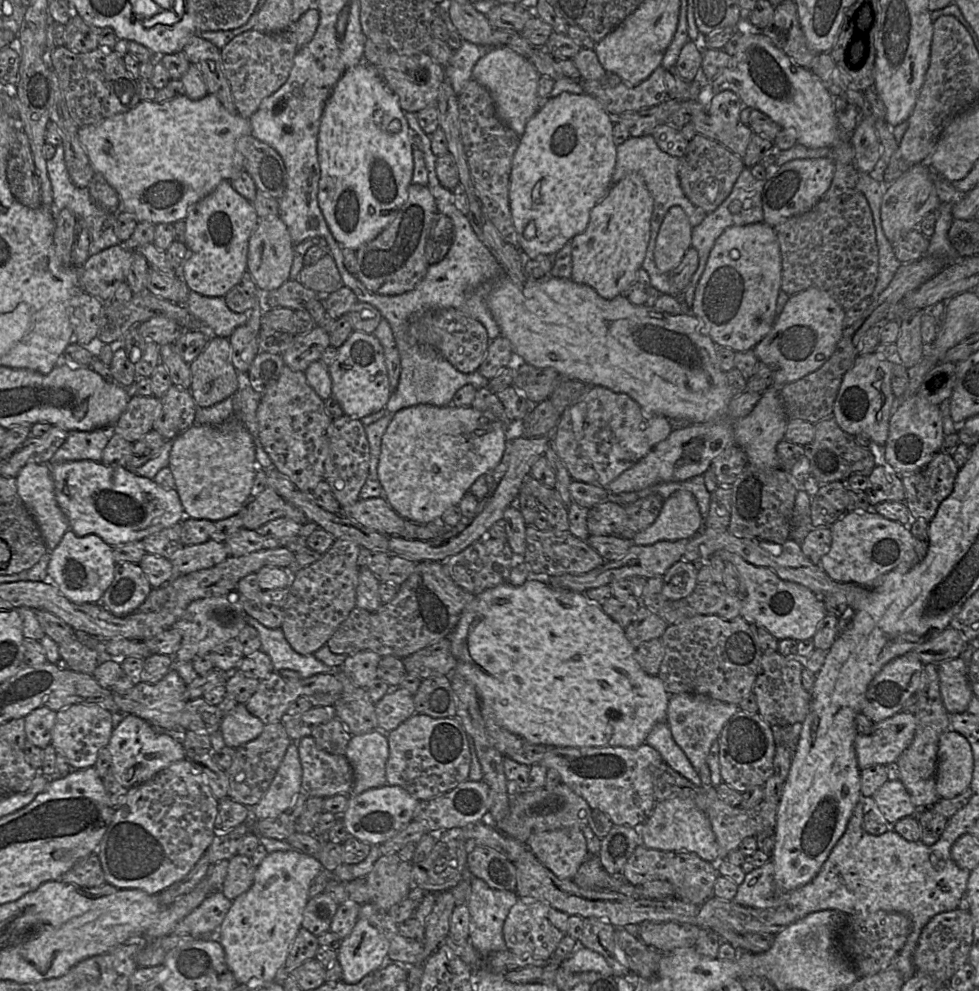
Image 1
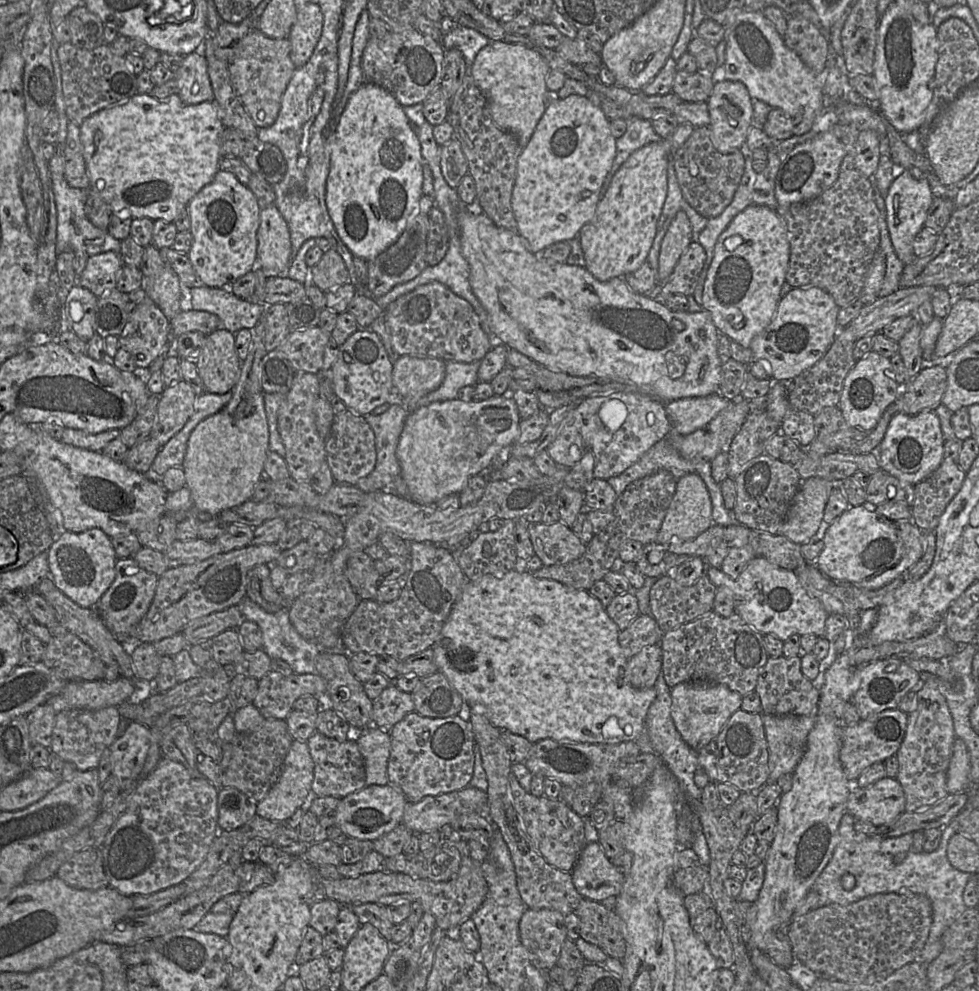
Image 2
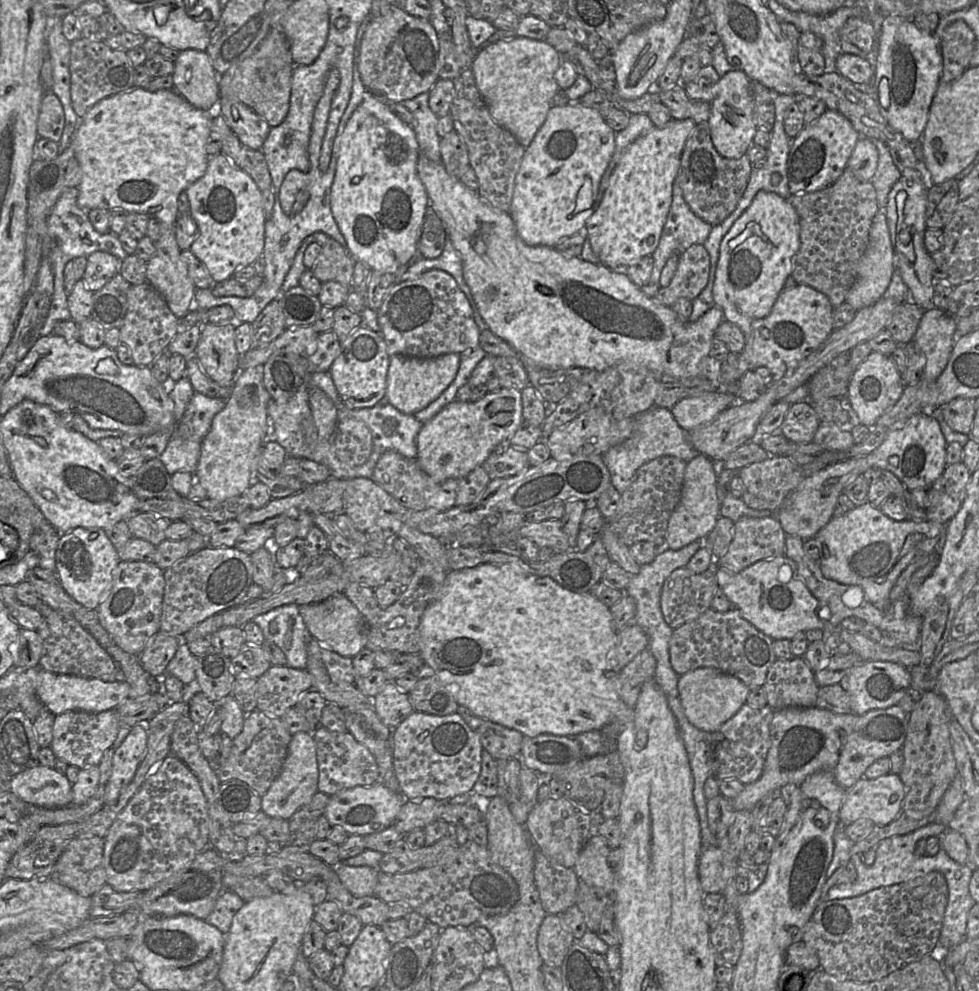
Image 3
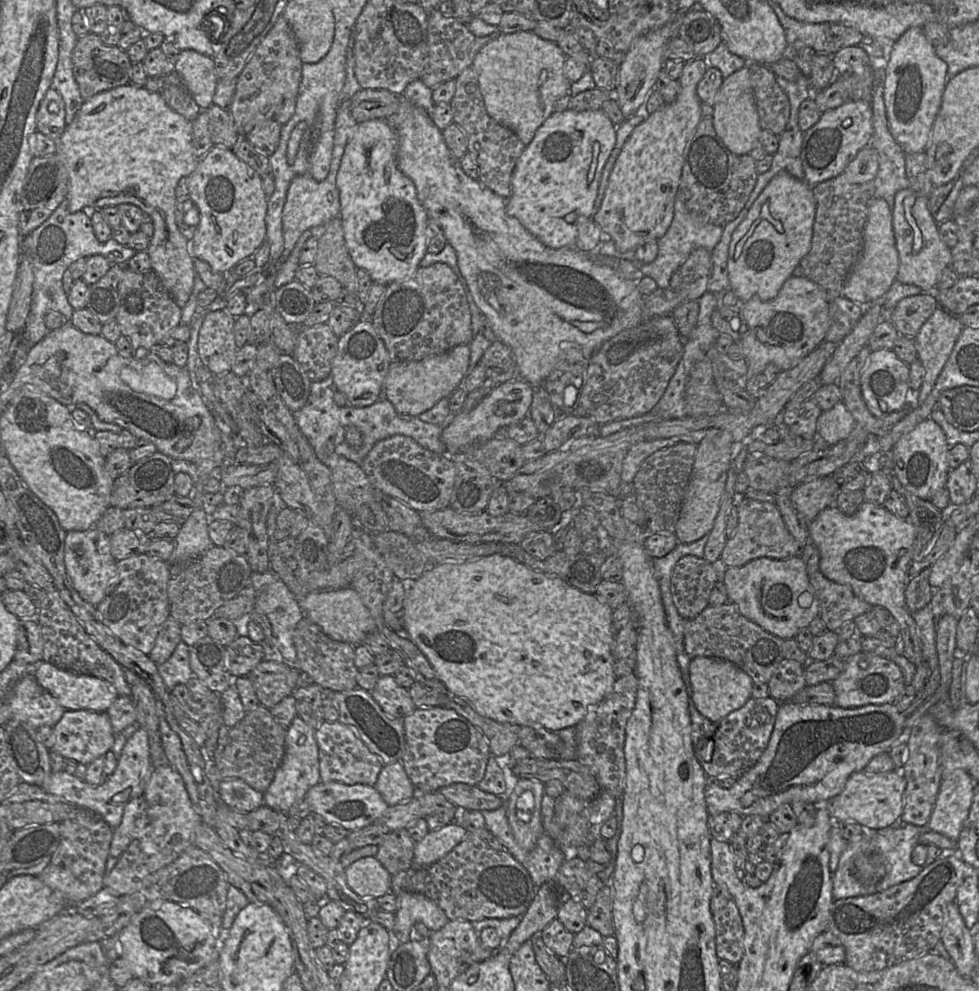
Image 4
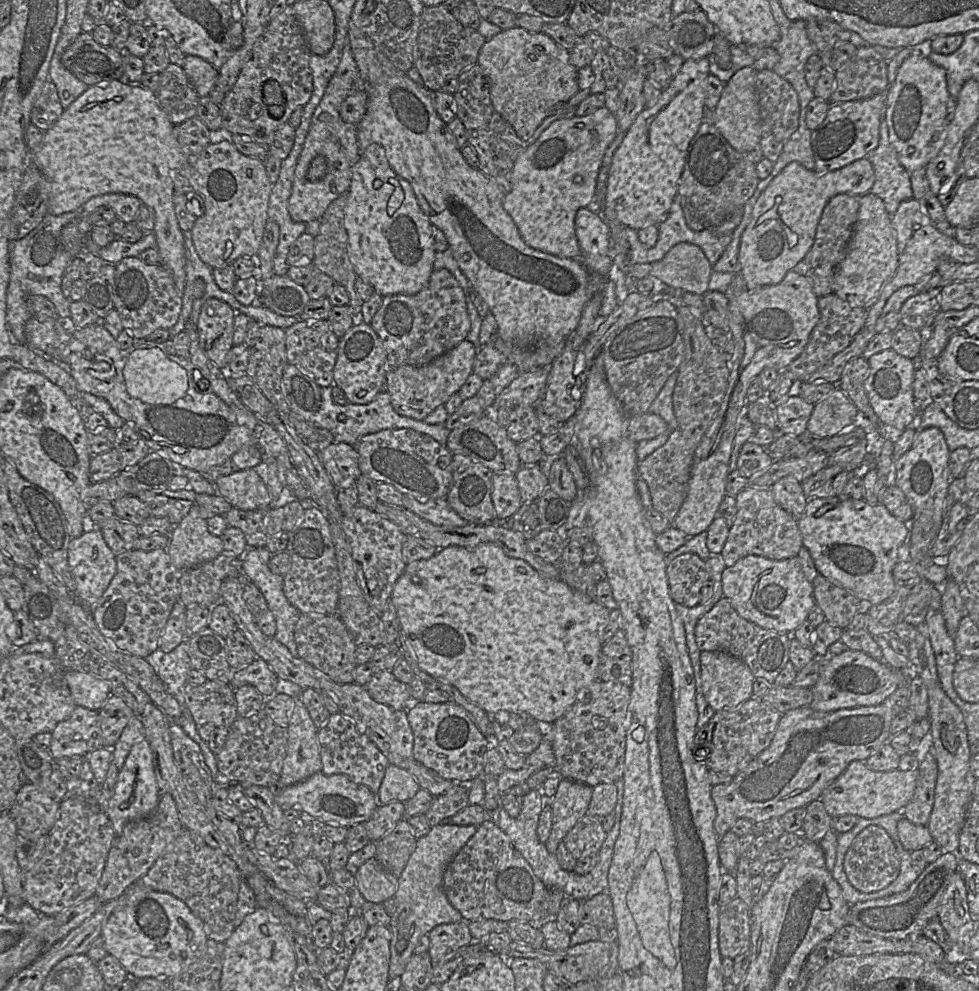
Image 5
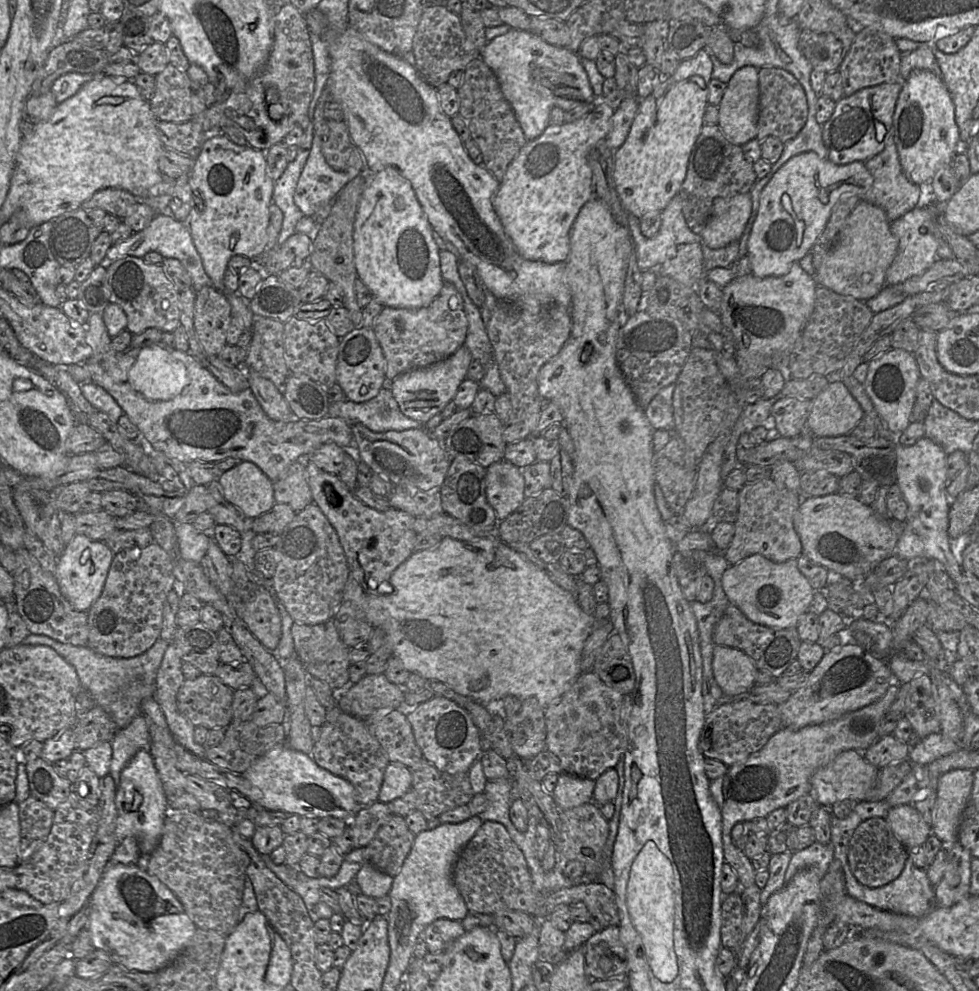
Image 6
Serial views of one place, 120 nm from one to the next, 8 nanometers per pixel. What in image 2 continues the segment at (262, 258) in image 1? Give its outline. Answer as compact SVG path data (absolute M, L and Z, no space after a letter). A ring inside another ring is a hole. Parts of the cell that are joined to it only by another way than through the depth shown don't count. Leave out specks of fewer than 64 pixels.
M276 204L261 210L257 231L257 260L266 277L287 277L291 263L291 238L288 224Z

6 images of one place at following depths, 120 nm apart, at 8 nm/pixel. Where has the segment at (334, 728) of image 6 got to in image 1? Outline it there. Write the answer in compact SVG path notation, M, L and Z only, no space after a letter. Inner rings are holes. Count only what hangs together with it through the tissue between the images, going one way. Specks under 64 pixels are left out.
M312 736L300 739L297 747L302 766L301 791L309 797L353 796L354 771L345 755L322 750Z

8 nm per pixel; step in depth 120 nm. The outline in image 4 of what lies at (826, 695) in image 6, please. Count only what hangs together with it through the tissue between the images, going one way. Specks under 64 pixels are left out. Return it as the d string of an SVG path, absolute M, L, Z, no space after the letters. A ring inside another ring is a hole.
M863 651L843 661L842 672L831 684L835 691L834 706L846 709L894 703L905 687L903 674L892 660Z

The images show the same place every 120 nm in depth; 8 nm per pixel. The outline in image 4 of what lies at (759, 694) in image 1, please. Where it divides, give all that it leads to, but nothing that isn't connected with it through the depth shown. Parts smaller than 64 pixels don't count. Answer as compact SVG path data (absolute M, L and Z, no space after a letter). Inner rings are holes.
M784 658L768 682L769 696L782 704L791 701L805 686L805 665Z

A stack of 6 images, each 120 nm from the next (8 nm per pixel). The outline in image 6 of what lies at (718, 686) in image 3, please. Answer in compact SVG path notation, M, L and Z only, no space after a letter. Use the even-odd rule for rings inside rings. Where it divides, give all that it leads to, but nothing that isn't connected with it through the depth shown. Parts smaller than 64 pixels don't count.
M715 645L713 674L726 696L738 696L755 685L757 668L743 651L723 645Z

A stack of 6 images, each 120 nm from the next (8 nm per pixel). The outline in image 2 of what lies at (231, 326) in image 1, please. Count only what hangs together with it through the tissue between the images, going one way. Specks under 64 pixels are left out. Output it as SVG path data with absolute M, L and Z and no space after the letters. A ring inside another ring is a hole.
M198 283L191 287L192 309L213 313L220 320L220 327L237 333L242 328L252 329L263 317L267 304L254 303L235 296L229 288L208 287Z

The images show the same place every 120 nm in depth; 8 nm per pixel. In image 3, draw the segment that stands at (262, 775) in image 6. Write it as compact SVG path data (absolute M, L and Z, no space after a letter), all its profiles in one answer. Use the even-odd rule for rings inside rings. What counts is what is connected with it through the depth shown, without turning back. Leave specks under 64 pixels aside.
M382 782L368 786L355 786L341 790L329 797L324 816L331 826L342 827L349 835L365 836L384 830L393 824L403 803L404 796L389 789Z

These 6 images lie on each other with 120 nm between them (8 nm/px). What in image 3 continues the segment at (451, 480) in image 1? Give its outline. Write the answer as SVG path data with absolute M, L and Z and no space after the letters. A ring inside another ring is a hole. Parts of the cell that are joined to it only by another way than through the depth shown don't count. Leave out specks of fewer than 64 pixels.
M502 387L497 392L488 392L475 402L454 400L446 405L432 419L423 423L417 435L416 462L435 482L447 479L461 479L477 466L482 466L489 455L504 440L510 440L523 421L521 390Z

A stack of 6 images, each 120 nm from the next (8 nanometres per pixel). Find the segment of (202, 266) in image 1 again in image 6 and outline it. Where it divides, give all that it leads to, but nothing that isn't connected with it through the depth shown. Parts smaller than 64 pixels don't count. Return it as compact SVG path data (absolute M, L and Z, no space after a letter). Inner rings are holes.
M225 134L204 140L190 173L192 208L188 222L183 224L190 232L213 287L225 294L232 317L237 317L245 330L251 330L254 323L250 300L238 291L227 292L224 274L232 256L241 255L251 260L269 250L267 228L274 184L267 170L265 152L249 145L237 145Z

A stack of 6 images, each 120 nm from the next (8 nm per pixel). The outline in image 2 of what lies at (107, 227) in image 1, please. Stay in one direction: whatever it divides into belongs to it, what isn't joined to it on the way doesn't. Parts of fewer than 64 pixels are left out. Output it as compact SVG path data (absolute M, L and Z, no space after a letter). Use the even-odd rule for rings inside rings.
M53 37L51 61L56 78L56 100L54 108L57 110L59 116L59 130L58 138L54 143L54 154L52 158L48 160L48 166L52 179L52 190L57 210L56 252L58 255L68 250L71 250L73 252L84 251L89 256L106 251L115 251L117 253L120 253L121 241L113 237L108 232L108 230L96 227L86 216L85 204L87 190L71 187L65 178L64 150L67 138L68 123L70 120L66 113L66 106L63 95L61 65L57 54L59 45L60 43L54 41Z

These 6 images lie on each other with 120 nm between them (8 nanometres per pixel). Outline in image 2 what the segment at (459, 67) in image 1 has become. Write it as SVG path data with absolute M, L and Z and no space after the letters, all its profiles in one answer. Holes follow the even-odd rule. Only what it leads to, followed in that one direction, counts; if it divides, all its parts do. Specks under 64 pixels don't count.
M459 25L449 33L446 33L442 40L445 51L456 48L463 54L467 74L470 74L471 67L478 53L486 47L491 40L478 31Z

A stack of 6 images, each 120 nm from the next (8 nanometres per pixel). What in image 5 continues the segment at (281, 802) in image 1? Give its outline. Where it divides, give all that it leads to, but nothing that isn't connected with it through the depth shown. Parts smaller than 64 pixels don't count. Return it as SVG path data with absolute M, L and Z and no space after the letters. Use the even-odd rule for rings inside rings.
M296 695L294 700L294 709L288 724L287 753L276 788L301 782L322 769L319 729L300 696Z

